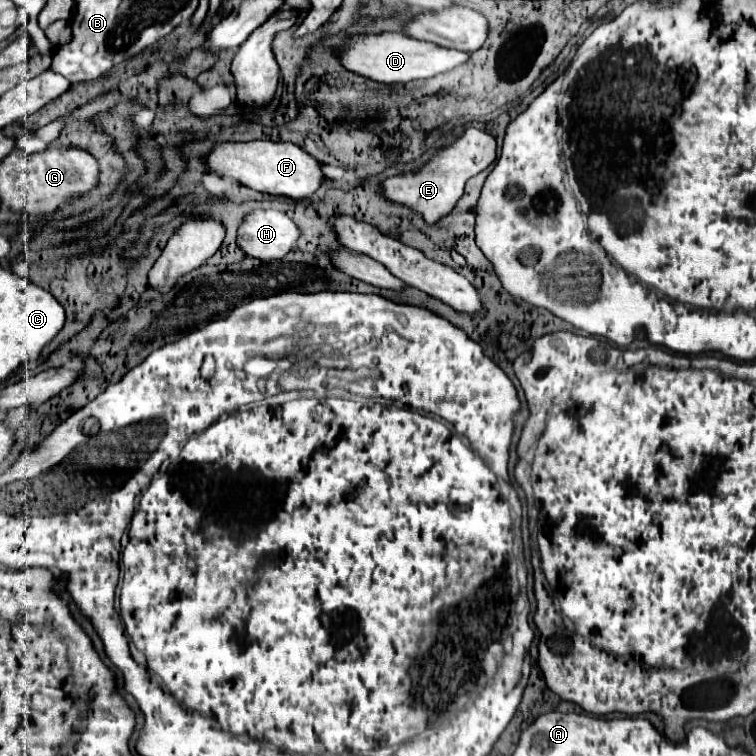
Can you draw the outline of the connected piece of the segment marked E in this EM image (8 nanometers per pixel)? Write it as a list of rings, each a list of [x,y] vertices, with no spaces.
[[[467,126],[451,146],[437,150],[437,154],[417,172],[407,172],[403,176],[383,180],[379,192],[385,200],[403,204],[409,210],[421,214],[425,224],[435,224],[455,208],[457,200],[463,196],[465,182],[477,176],[495,160],[495,148],[495,138],[491,134],[477,126]]]

